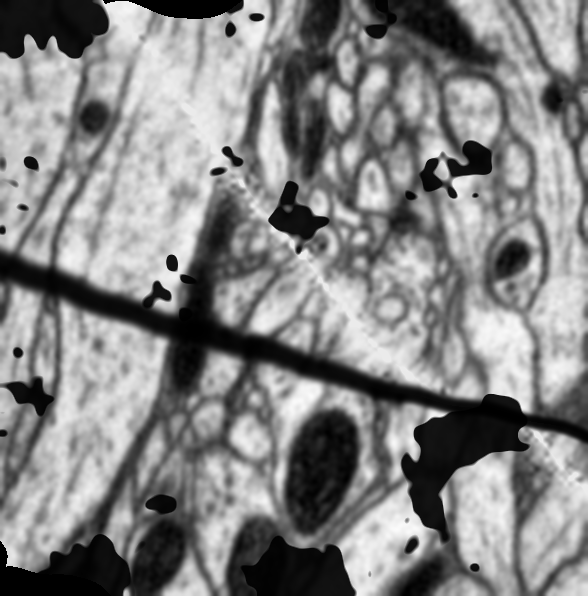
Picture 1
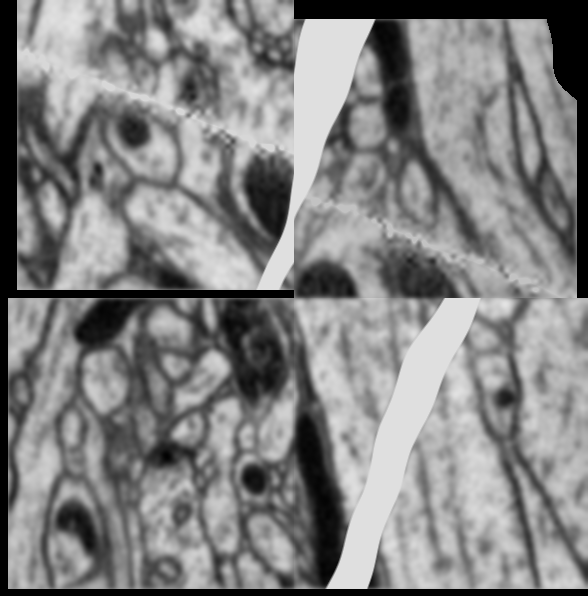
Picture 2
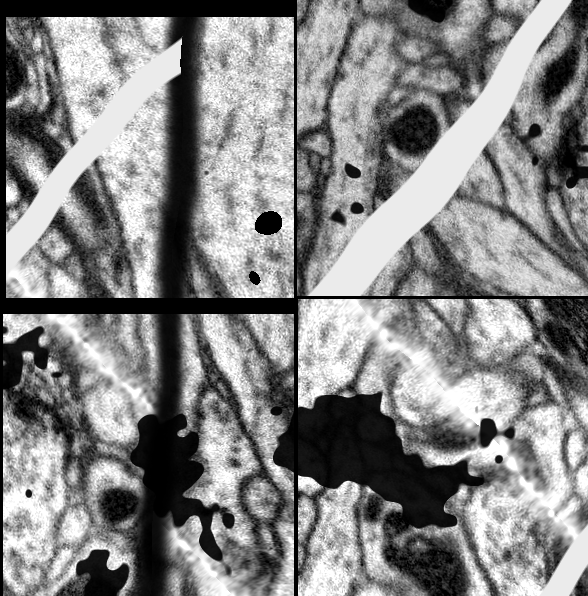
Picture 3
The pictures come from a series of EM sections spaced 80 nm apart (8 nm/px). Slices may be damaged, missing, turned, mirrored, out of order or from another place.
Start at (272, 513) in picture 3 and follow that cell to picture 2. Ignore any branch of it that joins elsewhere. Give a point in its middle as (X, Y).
(555, 206)

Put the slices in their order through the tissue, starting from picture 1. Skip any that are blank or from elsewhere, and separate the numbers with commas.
1, 2, 3

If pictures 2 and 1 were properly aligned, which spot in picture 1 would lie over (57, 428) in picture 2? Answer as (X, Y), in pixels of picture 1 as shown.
(536, 164)

